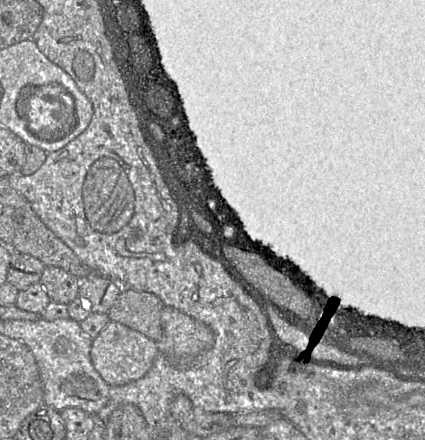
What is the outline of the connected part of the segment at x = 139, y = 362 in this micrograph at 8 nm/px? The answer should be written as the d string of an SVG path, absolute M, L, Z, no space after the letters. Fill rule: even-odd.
M109 321L92 341L90 357L95 370L110 386L123 386L142 378L159 354L157 342L121 323Z

